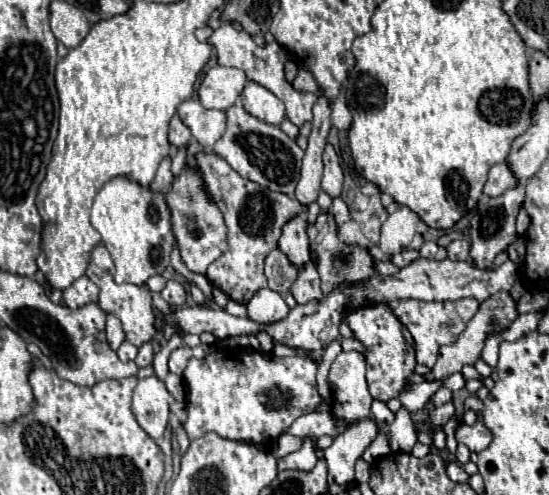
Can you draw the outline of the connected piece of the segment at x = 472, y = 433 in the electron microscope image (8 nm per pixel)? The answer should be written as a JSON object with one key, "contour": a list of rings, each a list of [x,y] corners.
{"contour":[[[478,420],[474,426],[460,424],[456,430],[456,440],[466,444],[472,452],[482,452],[484,448],[488,448],[492,436],[490,436],[490,430],[482,424],[482,420]]]}

